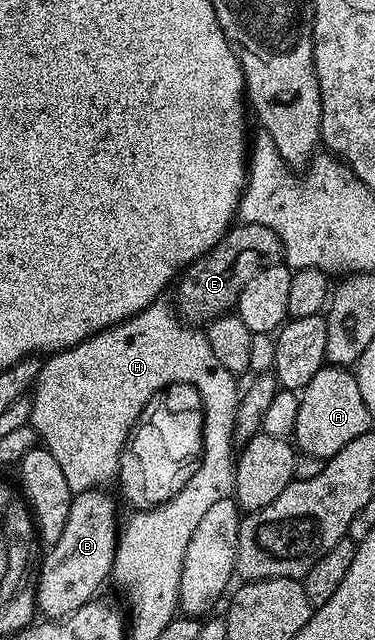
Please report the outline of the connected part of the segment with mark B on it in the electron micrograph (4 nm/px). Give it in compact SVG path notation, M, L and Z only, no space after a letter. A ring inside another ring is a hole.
M92 489L76 494L71 501L69 521L65 521L65 529L57 541L46 548L38 565L38 583L36 585L35 602L40 612L48 620L64 619L69 613L81 609L81 605L92 602L103 582L111 576L111 566L115 560L115 550L119 547L121 519L115 516L115 503L106 495L106 490Z

